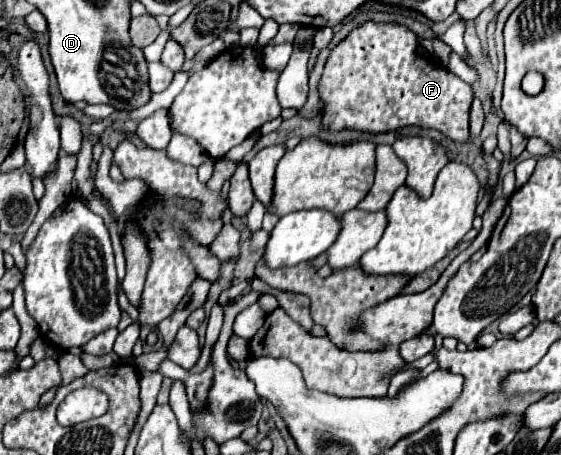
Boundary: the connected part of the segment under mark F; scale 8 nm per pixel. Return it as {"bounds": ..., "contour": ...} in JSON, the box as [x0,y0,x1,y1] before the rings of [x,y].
{"bounds":[319,20,473,142],"contour":[[[367,20],[355,26],[337,46],[331,48],[329,58],[319,80],[319,100],[323,106],[321,124],[329,130],[359,130],[359,132],[393,132],[405,126],[433,128],[453,142],[469,140],[469,110],[473,102],[471,84],[463,82],[451,70],[435,62],[431,54],[419,52],[417,34],[397,22]]]}

